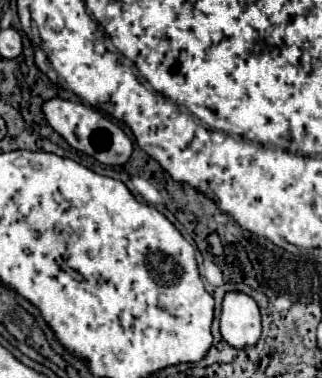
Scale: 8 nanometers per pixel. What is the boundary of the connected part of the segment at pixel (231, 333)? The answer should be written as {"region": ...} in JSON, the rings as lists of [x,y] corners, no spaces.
{"region":[[[228,293],[222,303],[220,333],[234,349],[254,347],[262,333],[256,301],[244,293]]]}

